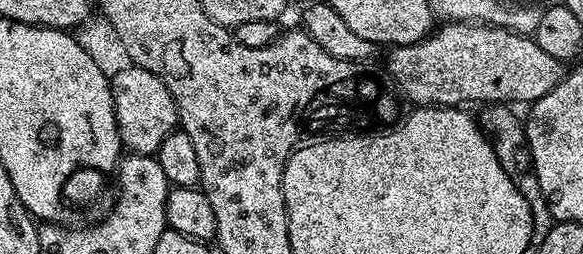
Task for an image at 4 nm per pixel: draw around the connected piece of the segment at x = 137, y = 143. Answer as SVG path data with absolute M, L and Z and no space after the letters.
M133 64L110 78L110 91L123 147L135 154L157 155L164 140L178 126L178 109L172 100L172 92L168 92L152 72Z

